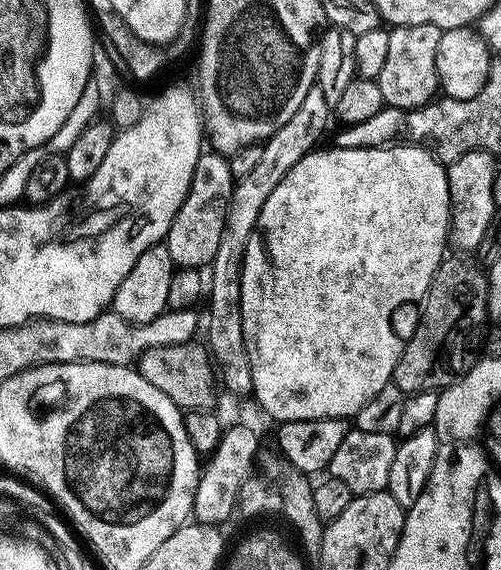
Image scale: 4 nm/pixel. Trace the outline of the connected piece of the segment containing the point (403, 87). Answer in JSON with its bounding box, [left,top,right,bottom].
[379,26,442,108]

